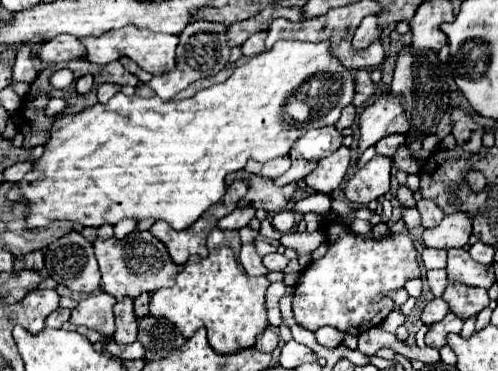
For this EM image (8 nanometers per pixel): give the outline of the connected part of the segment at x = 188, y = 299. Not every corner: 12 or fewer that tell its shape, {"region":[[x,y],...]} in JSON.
{"region":[[213,229],[151,315],[235,353],[267,327],[265,277],[239,269],[239,233]]}

